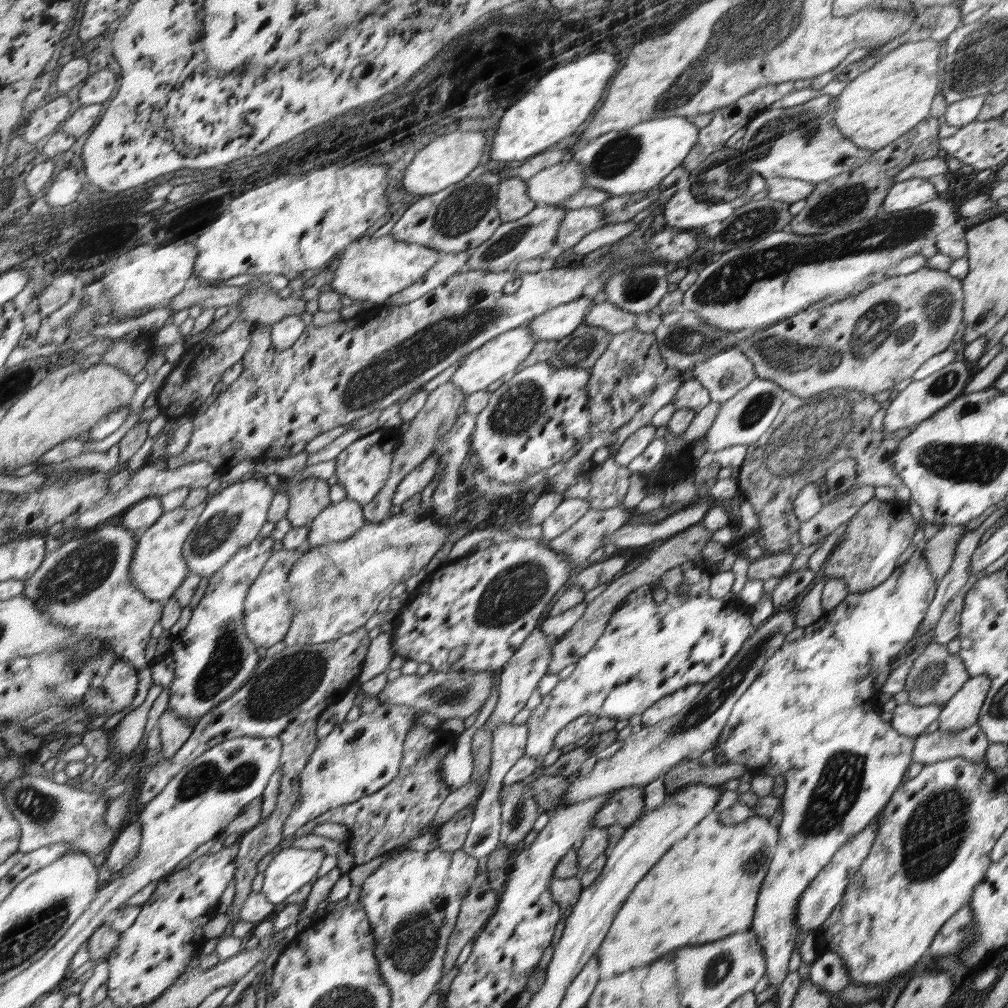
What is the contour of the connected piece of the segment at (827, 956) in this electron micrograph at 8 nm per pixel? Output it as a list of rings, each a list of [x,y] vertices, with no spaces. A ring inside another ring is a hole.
[[[832,951],[823,953],[810,965],[808,978],[831,995],[839,993],[851,983],[843,960],[837,952]]]

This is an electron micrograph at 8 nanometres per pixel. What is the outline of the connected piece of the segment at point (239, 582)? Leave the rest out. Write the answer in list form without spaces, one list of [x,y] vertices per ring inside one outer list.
[[[271,536],[254,540],[227,566],[210,576],[209,586],[200,604],[193,609],[189,625],[174,637],[171,649],[176,678],[171,686],[170,707],[188,724],[196,726],[204,716],[242,690],[262,662],[262,650],[248,638],[244,610],[248,589],[274,554],[275,541]]]

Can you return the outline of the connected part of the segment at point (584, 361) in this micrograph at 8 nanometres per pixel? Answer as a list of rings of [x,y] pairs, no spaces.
[[[580,325],[572,334],[558,340],[547,363],[554,369],[577,367],[589,370],[606,350],[613,336],[601,326]]]

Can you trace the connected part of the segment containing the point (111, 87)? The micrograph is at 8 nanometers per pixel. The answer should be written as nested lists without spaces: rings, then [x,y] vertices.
[[[100,70],[93,74],[80,90],[79,102],[82,102],[82,107],[110,100],[116,88],[120,88],[118,80],[118,74],[112,70]]]

